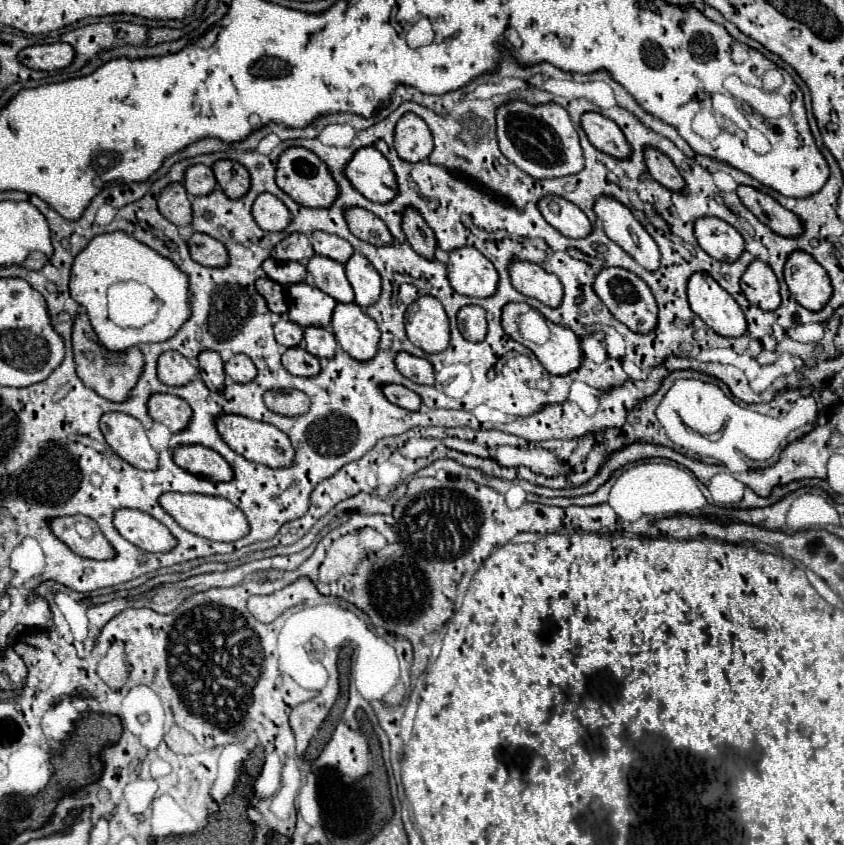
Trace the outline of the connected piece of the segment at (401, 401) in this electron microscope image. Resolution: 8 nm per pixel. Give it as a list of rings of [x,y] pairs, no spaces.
[[[383,384],[381,386],[381,392],[385,394],[385,398],[401,408],[407,408],[407,410],[419,410],[421,406],[421,398],[411,392],[409,388],[405,386],[399,386],[399,384]]]

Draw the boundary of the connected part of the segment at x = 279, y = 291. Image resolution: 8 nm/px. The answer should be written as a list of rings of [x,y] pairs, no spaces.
[[[259,278],[255,282],[257,292],[267,300],[267,308],[275,314],[283,314],[287,312],[289,304],[285,304],[285,286],[269,280],[269,278]]]

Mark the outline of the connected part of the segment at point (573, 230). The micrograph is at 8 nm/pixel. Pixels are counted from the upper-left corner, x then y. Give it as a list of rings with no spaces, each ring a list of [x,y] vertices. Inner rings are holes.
[[[543,196],[537,200],[537,208],[541,212],[541,216],[553,226],[557,228],[563,236],[569,238],[583,238],[591,232],[591,224],[587,220],[587,216],[569,200],[561,198],[561,196]]]

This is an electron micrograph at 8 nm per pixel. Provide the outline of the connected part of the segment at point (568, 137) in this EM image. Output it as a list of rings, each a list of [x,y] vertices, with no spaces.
[[[511,100],[497,108],[497,140],[503,156],[533,178],[557,178],[583,168],[583,152],[569,114],[555,102],[529,104]]]

